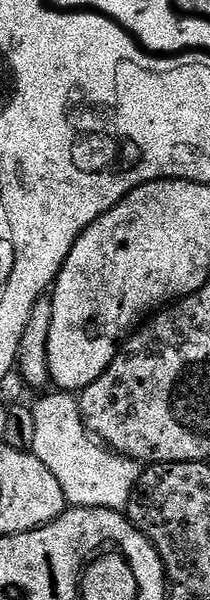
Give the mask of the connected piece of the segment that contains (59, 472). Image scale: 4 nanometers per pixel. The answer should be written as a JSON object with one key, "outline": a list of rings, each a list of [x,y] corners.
{"outline":[[[60,390],[54,393],[54,396],[43,397],[33,408],[33,455],[43,462],[43,466],[47,466],[47,470],[51,470],[51,474],[55,474],[59,486],[63,486],[66,505],[75,508],[106,508],[115,512],[128,509],[129,499],[143,471],[142,465],[128,456],[110,452],[104,444],[90,436],[81,420],[81,405],[76,395]]]}

